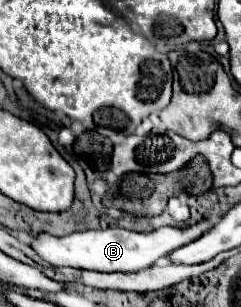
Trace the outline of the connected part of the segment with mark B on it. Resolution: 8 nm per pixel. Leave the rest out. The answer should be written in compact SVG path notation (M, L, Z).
M202 220L196 226L178 230L172 226L158 228L154 232L142 234L142 232L130 232L118 226L106 228L106 230L86 230L86 232L74 232L64 238L54 238L48 234L40 234L34 238L32 246L36 252L50 262L52 266L72 266L72 268L82 268L82 270L96 270L96 272L136 272L140 268L148 268L156 264L158 258L170 254L172 250L196 240L202 232L206 232L216 220Z

